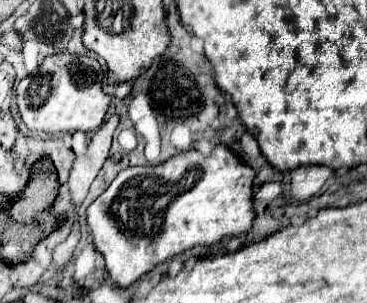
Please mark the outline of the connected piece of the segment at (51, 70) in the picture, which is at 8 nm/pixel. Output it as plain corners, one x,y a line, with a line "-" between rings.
68,52
64,54
54,54
50,58
46,58
38,72
20,80
20,84
16,86
16,96
18,96
18,110
20,110
20,118
26,124
26,128
34,134
60,134
60,132
76,132
76,130
84,130
84,132
94,132
96,128
102,126
106,110
110,106
112,96
106,94
102,90
102,66
94,56
72,56

